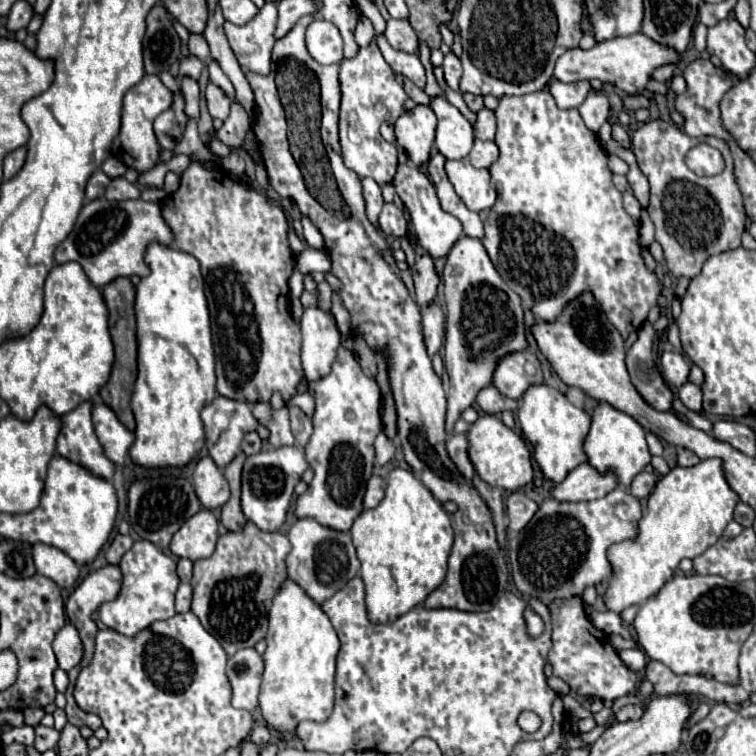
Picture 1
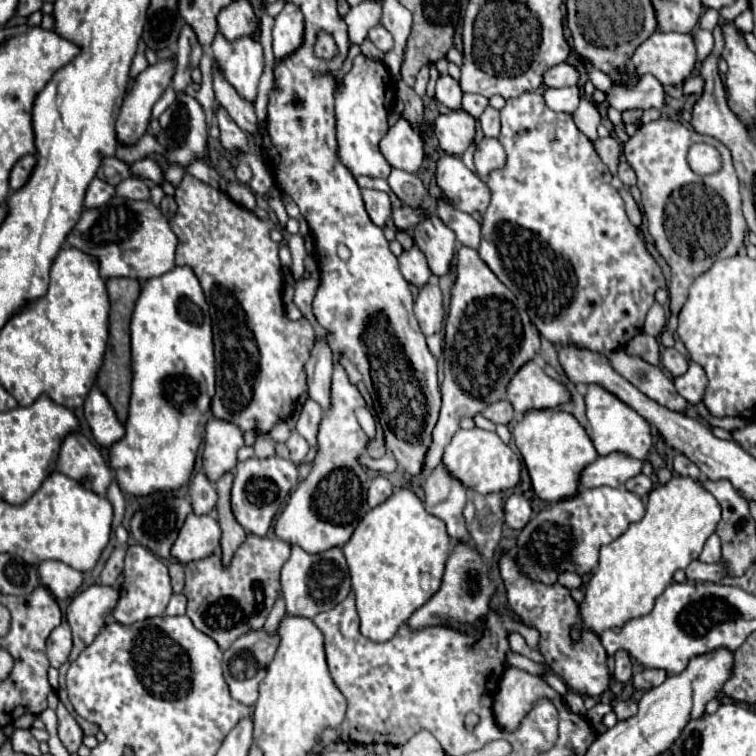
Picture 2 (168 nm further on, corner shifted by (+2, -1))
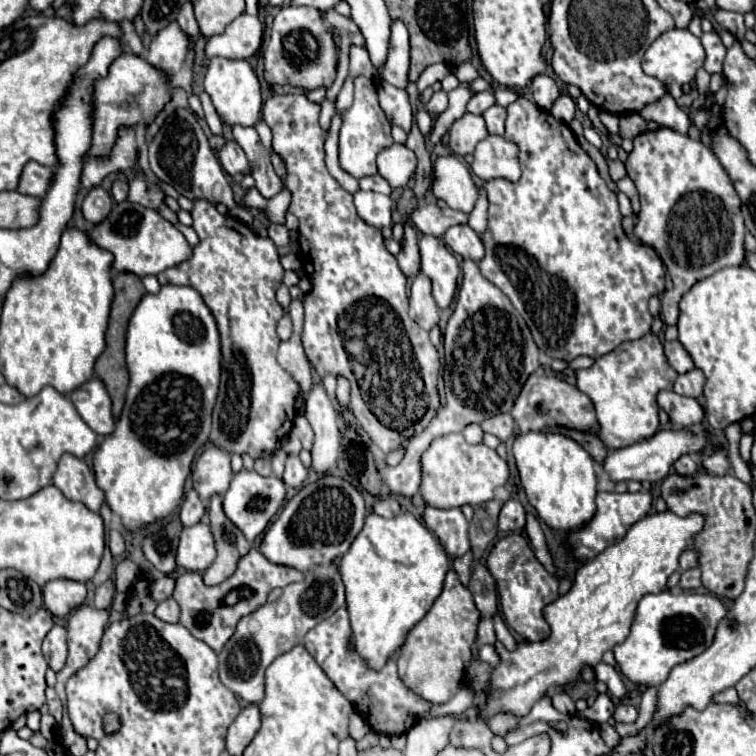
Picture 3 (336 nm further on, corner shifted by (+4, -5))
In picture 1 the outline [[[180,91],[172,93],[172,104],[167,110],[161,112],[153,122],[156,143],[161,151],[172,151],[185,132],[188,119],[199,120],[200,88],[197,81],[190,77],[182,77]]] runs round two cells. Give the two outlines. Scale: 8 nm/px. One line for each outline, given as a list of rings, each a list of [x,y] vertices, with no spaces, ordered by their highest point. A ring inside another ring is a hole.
[[[182,77],[180,80],[180,92],[182,92],[184,97],[184,112],[187,115],[187,119],[199,120],[199,97],[200,88],[197,81],[191,79],[190,77]]]
[[[182,92],[172,93],[172,104],[167,110],[161,112],[153,122],[156,143],[159,143],[161,151],[172,151],[185,132],[187,126],[187,115],[184,112],[184,97]]]

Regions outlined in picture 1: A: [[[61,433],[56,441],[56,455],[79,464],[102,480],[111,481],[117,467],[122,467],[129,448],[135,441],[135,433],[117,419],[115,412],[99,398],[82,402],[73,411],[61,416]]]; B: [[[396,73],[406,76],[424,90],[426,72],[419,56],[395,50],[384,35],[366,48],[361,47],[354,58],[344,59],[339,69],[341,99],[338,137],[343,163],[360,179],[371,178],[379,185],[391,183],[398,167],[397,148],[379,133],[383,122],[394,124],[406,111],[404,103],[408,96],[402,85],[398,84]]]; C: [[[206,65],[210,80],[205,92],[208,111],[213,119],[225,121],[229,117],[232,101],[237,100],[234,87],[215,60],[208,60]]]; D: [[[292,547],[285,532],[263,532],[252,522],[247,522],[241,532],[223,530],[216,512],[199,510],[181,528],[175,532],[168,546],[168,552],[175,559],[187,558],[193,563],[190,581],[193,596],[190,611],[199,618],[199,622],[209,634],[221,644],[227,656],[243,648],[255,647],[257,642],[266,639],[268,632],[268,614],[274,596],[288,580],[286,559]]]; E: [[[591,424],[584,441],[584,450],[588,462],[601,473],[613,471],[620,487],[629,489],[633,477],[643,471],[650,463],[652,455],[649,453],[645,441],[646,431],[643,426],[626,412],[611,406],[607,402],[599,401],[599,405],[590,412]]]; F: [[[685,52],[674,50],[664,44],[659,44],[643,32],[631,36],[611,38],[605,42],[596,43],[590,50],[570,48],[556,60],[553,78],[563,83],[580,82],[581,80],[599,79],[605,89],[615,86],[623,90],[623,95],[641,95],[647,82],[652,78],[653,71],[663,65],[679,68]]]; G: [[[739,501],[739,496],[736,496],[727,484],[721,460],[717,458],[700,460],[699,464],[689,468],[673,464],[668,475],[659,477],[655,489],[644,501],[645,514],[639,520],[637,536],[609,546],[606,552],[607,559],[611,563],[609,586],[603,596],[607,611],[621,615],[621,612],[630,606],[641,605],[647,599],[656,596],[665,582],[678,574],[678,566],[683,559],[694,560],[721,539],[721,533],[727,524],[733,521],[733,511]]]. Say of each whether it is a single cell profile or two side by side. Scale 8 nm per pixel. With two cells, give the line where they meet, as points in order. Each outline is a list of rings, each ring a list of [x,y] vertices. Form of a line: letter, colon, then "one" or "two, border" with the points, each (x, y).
A: two, border (92, 401), (91, 420), (94, 434), (104, 453), (118, 466)
B: two, border (375, 40), (382, 57), (395, 73)
C: two, border (210, 83), (216, 84), (232, 100)
D: two, border (221, 531), (216, 539), (213, 551), (206, 557), (197, 559), (194, 563)
E: one
F: one
G: one

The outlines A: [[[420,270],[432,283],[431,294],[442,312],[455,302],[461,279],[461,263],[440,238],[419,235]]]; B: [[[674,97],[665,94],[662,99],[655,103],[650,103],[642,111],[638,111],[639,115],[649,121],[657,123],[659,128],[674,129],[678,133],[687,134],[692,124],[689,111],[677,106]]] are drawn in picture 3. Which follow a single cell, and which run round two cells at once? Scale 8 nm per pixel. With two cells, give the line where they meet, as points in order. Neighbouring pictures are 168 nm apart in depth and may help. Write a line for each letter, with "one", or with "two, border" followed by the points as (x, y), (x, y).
A: one
B: one

